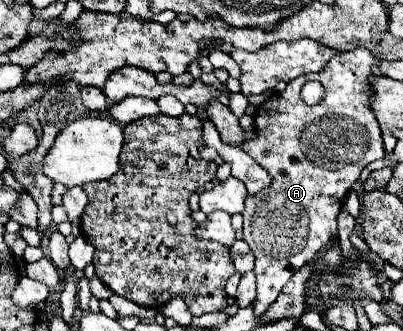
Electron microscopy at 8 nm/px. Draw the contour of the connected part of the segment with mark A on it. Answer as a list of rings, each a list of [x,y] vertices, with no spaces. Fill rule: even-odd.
[[[364,47],[338,53],[324,65],[324,71],[308,73],[292,79],[292,83],[288,83],[284,91],[270,95],[270,99],[266,99],[256,111],[256,117],[254,117],[256,137],[248,139],[248,143],[244,143],[242,149],[272,177],[272,183],[268,185],[268,189],[246,197],[246,207],[242,211],[244,241],[250,245],[256,257],[256,267],[254,267],[256,299],[252,301],[256,315],[262,315],[276,301],[282,287],[302,265],[312,263],[318,251],[338,237],[336,217],[344,207],[344,199],[348,191],[358,181],[360,171],[370,161],[384,157],[382,131],[374,113],[370,111],[372,91],[368,85],[368,77],[372,75],[370,73],[372,65],[374,65],[374,57]],[[306,81],[322,83],[324,97],[318,105],[310,107],[300,99],[300,89]]]

